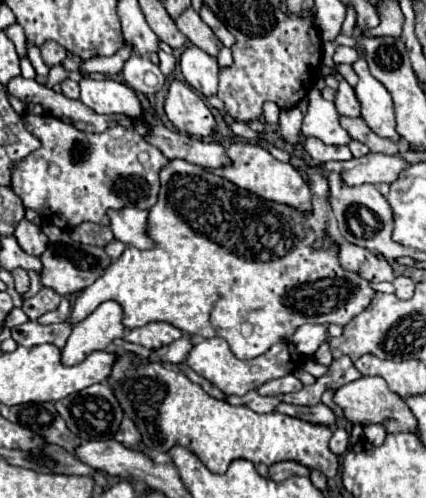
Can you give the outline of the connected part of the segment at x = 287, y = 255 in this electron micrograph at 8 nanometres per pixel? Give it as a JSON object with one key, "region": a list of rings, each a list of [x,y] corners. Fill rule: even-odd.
{"region":[[[368,153],[360,159],[350,161],[330,161],[324,167],[308,165],[300,157],[292,155],[290,163],[294,167],[304,169],[310,177],[312,183],[310,189],[314,199],[314,215],[310,219],[300,217],[300,213],[288,209],[288,205],[264,201],[262,197],[256,197],[254,193],[236,187],[234,183],[230,183],[220,175],[208,173],[198,165],[172,159],[168,167],[162,169],[160,173],[162,181],[160,195],[156,205],[148,211],[146,229],[148,237],[154,241],[154,247],[146,251],[126,247],[122,255],[116,261],[112,261],[92,285],[88,285],[76,295],[68,323],[76,325],[82,319],[86,319],[100,303],[116,301],[122,307],[124,313],[122,325],[128,331],[144,327],[146,323],[152,321],[164,321],[196,337],[226,339],[232,353],[238,359],[254,359],[266,353],[272,345],[276,345],[276,341],[288,341],[294,335],[294,331],[304,323],[346,325],[372,301],[374,291],[370,289],[368,281],[340,267],[340,263],[336,261],[336,245],[332,245],[328,251],[310,249],[310,243],[318,235],[324,237],[324,229],[328,225],[330,205],[324,199],[328,195],[326,177],[328,173],[338,171],[342,173],[346,185],[394,183],[410,163],[406,163],[400,155],[382,155],[382,153]],[[208,305],[216,307],[210,315],[210,321],[208,321]]]}

